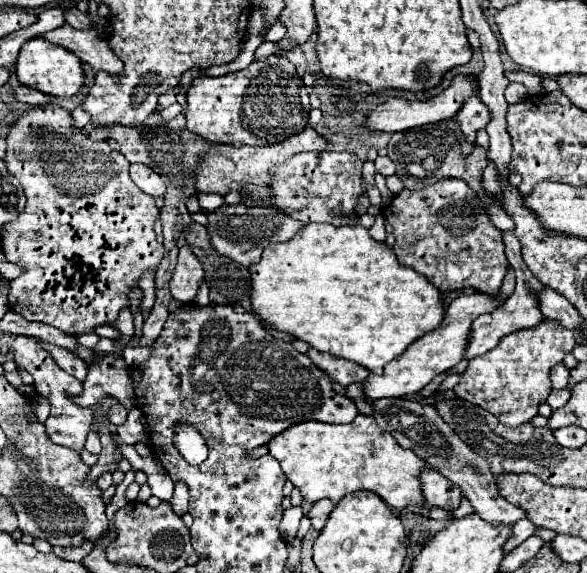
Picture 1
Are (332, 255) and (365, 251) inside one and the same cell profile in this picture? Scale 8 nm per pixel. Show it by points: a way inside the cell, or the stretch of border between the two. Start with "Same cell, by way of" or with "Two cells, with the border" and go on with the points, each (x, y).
Same cell, by way of (346, 252)

